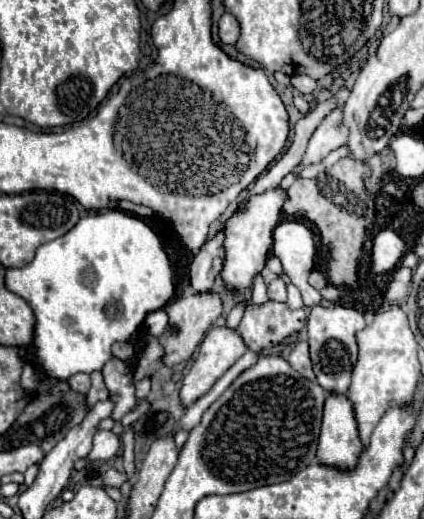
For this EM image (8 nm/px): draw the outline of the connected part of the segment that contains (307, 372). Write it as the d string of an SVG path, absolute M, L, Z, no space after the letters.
M297 340L297 344L293 346L293 350L287 356L287 362L307 380L315 380L315 374L311 370L311 360L309 360L309 344L305 340Z

